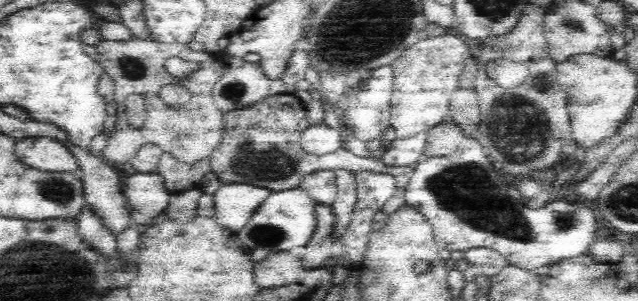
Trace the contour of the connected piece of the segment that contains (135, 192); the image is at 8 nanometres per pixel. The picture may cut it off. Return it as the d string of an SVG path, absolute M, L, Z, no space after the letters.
M134 174L124 178L124 196L132 224L154 224L162 220L172 192L160 174Z

